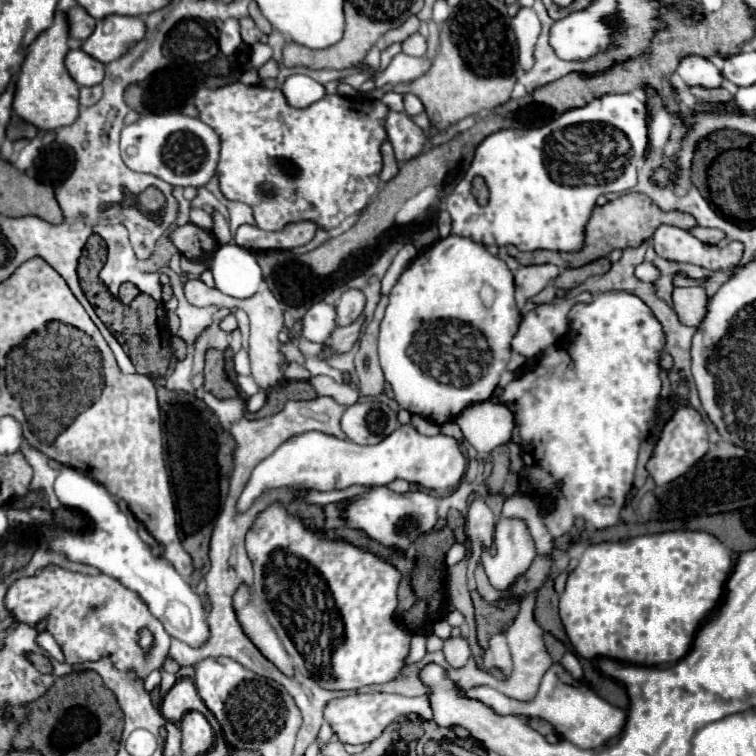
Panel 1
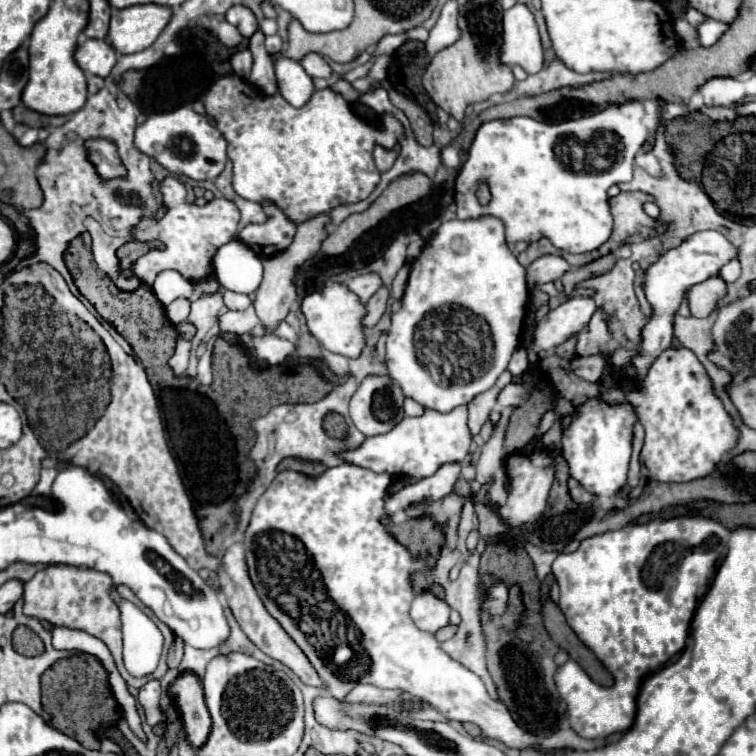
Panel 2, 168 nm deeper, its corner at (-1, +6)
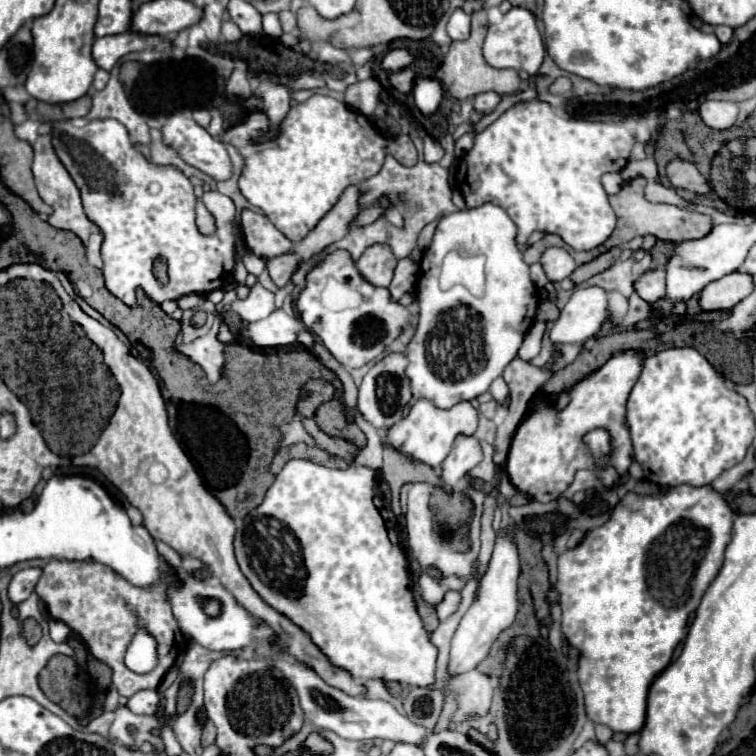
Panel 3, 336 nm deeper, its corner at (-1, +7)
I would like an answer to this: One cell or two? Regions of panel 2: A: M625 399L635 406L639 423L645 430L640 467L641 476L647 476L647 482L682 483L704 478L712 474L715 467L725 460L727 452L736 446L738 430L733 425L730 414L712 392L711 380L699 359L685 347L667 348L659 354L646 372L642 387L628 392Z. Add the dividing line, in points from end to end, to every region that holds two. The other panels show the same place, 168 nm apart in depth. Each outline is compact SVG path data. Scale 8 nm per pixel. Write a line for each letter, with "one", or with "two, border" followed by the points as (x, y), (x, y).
A: one

